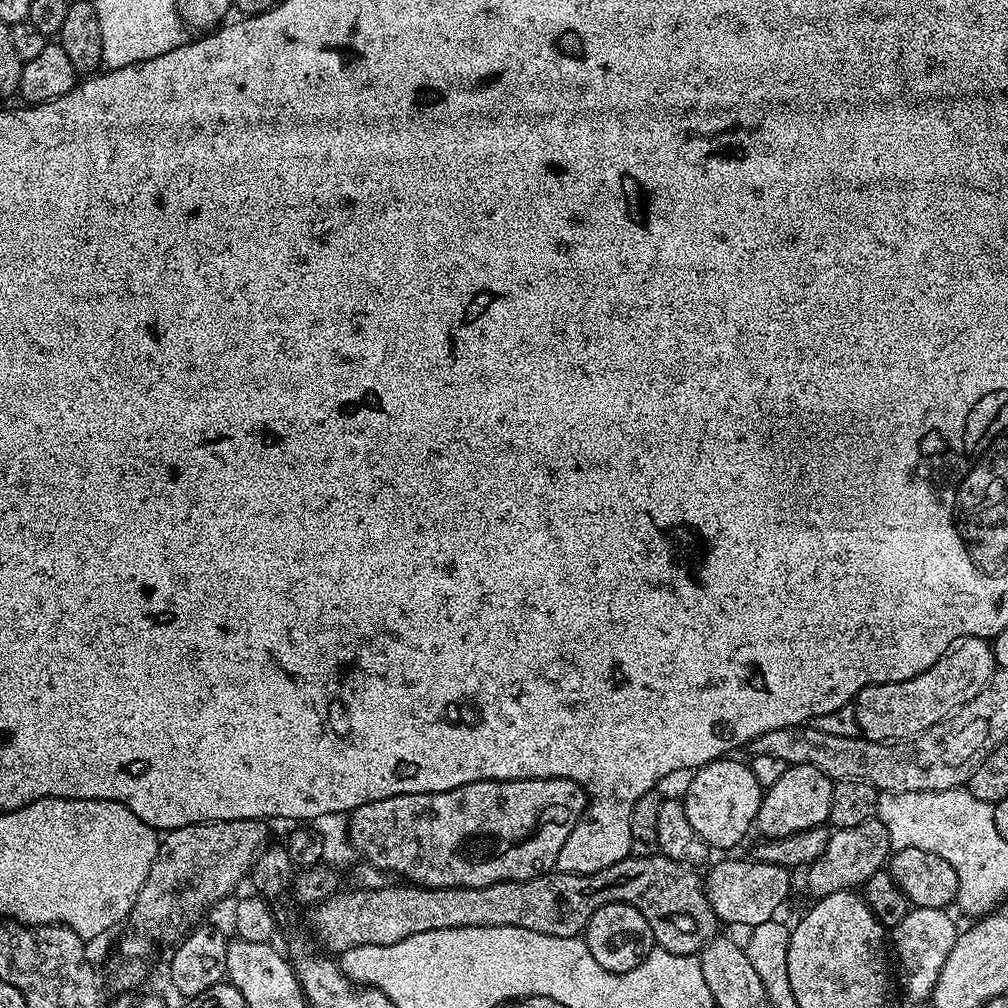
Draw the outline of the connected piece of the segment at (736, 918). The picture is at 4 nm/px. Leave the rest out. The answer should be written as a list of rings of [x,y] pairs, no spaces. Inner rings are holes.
[[[755,858],[749,860],[720,860],[707,869],[704,893],[708,896],[717,921],[724,924],[741,924],[755,930],[777,915],[792,888],[793,873],[782,866],[763,864]]]

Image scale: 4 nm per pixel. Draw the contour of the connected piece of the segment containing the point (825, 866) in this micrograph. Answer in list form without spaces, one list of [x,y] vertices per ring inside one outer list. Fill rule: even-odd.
[[[875,818],[862,822],[862,826],[835,829],[826,850],[822,850],[820,857],[806,869],[809,894],[812,898],[819,898],[835,892],[859,889],[866,878],[870,878],[870,874],[885,867],[891,848],[886,826],[882,826],[882,822]]]

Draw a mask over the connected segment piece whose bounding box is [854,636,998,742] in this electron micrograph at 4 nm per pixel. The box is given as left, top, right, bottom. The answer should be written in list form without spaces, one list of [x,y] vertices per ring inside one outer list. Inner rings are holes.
[[[970,636],[961,639],[955,650],[949,651],[948,655],[941,658],[930,671],[923,672],[915,680],[907,680],[904,684],[887,685],[888,708],[900,716],[884,716],[884,700],[876,693],[879,691],[863,688],[856,695],[854,701],[856,717],[860,723],[863,739],[883,740],[885,742],[911,740],[913,735],[921,731],[922,728],[922,724],[919,724],[914,717],[908,716],[919,696],[924,700],[936,700],[939,698],[940,692],[948,692],[956,684],[957,690],[960,691],[961,697],[959,699],[967,702],[977,696],[981,688],[992,679],[992,675],[997,670],[991,643],[983,636]],[[959,647],[960,649],[958,649]]]

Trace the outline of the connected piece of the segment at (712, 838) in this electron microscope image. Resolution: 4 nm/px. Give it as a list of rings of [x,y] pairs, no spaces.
[[[736,758],[711,760],[701,768],[695,769],[687,777],[687,779],[689,778],[688,789],[685,790],[684,796],[682,795],[682,803],[686,810],[686,818],[690,818],[690,826],[694,826],[694,830],[698,830],[698,834],[708,843],[709,849],[712,850],[716,850],[716,848],[732,848],[735,844],[742,843],[744,835],[748,831],[750,833],[753,831],[756,815],[760,809],[762,789],[758,778],[754,778],[751,767],[745,761],[743,764],[740,760],[732,759]]]

